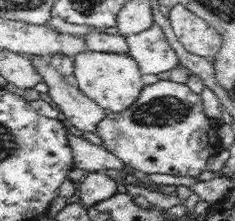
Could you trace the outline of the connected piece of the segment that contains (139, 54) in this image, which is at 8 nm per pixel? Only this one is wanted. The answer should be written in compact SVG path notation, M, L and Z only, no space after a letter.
M160 24L134 34L124 36L128 52L137 61L141 74L157 75L179 69L182 63L177 56L175 47L171 47L169 38Z

